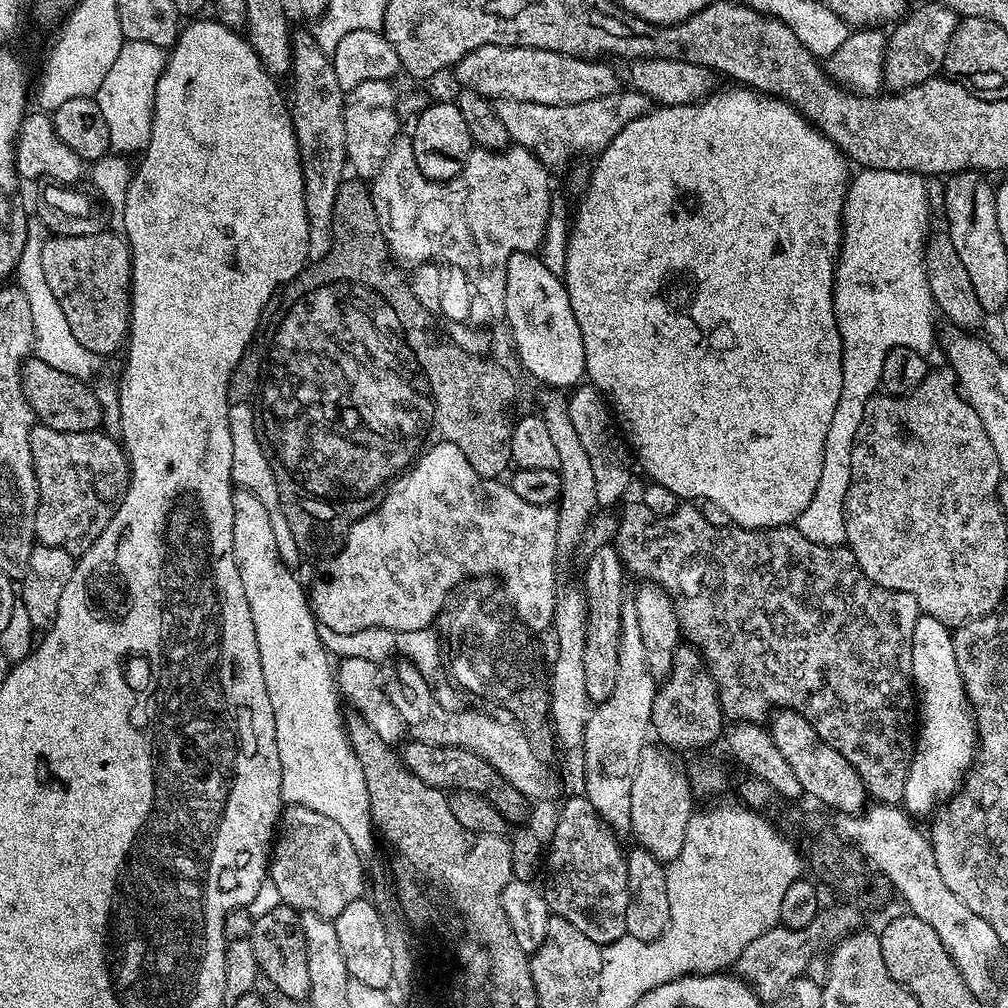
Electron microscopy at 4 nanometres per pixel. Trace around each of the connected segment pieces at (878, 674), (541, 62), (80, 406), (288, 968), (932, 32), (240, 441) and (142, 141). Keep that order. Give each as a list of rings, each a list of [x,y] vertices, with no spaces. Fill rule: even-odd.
[[[643,502],[628,504],[624,512],[619,513],[618,532],[614,541],[616,552],[624,563],[625,569],[644,582],[657,584],[672,599],[674,610],[678,614],[683,639],[692,644],[704,656],[708,672],[716,683],[716,692],[720,696],[720,709],[732,722],[764,722],[773,715],[774,710],[787,710],[805,716],[814,726],[814,730],[834,750],[838,750],[846,762],[856,768],[856,773],[864,780],[864,787],[876,795],[881,804],[899,805],[904,798],[906,778],[914,755],[914,729],[918,724],[918,697],[912,683],[912,643],[914,626],[922,614],[918,602],[905,592],[891,592],[889,588],[878,586],[858,566],[851,548],[841,546],[827,548],[818,542],[810,542],[800,533],[799,527],[782,528],[741,528],[727,526],[723,528],[712,520],[707,520],[696,506],[680,506],[669,516],[652,513]]]
[[[491,44],[490,46],[478,46],[478,50],[466,54],[454,65],[454,72],[456,72],[457,85],[460,88],[472,88],[478,94],[489,98],[529,100],[539,104],[573,104],[608,96],[621,87],[619,78],[604,64],[607,63],[596,58],[577,58],[550,50],[511,48],[501,44]]]
[[[29,358],[20,366],[20,381],[22,382],[22,394],[26,402],[30,402],[30,410],[35,414],[39,423],[50,426],[50,430],[62,430],[63,432],[94,432],[101,427],[104,412],[95,391],[87,383],[70,374],[62,374],[62,370],[54,370],[47,362],[35,358]]]
[[[280,903],[270,914],[262,914],[251,921],[250,939],[254,958],[258,962],[262,975],[266,977],[273,989],[292,1000],[307,1001],[310,994],[310,966],[306,938],[300,925],[300,913],[289,904]]]
[[[942,2],[924,4],[921,8],[910,12],[895,25],[896,33],[887,37],[884,88],[893,93],[902,92],[905,88],[913,88],[941,75],[946,58],[946,46],[950,46],[950,38],[954,38],[954,30],[961,22],[958,13]]]
[[[251,403],[233,404],[228,409],[230,418],[230,447],[232,449],[232,482],[237,489],[254,494],[258,502],[270,511],[271,530],[274,531],[275,546],[278,547],[279,557],[291,569],[297,569],[302,557],[302,551],[293,536],[292,525],[287,521],[286,515],[279,509],[280,502],[278,487],[275,485],[274,474],[271,473],[270,462],[263,452],[257,432],[258,412]]]
[[[127,41],[122,50],[118,50],[118,58],[114,58],[114,66],[110,66],[106,78],[102,78],[102,86],[96,88],[94,98],[98,102],[98,110],[102,110],[102,115],[106,117],[106,126],[110,130],[110,149],[113,153],[140,154],[148,147],[156,87],[165,59],[166,52],[163,48],[150,42]]]

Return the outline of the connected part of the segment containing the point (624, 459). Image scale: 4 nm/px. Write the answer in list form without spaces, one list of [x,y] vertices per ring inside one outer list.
[[[580,386],[572,394],[573,396],[569,395],[566,400],[568,417],[570,422],[574,422],[574,430],[578,434],[578,442],[582,442],[582,450],[586,450],[586,454],[592,459],[596,475],[596,499],[601,505],[612,506],[612,503],[627,490],[628,483],[632,480],[633,465],[630,463],[629,445],[614,423],[608,401],[601,396],[598,389]]]

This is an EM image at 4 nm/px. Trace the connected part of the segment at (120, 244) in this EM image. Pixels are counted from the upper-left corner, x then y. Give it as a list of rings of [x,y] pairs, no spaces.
[[[105,230],[96,234],[88,234],[85,237],[62,237],[49,235],[48,241],[42,246],[42,270],[46,273],[46,283],[50,286],[54,298],[58,298],[58,306],[62,306],[62,314],[66,314],[66,322],[70,322],[70,330],[74,330],[74,338],[86,346],[92,355],[97,358],[108,356],[111,352],[121,351],[122,345],[128,339],[130,327],[130,309],[132,306],[132,251],[128,248],[127,239],[123,235],[115,236],[112,230]]]

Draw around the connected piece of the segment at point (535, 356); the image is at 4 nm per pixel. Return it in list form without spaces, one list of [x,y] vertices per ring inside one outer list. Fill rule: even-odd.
[[[516,252],[506,262],[502,316],[512,327],[512,340],[516,343],[521,366],[534,379],[549,384],[552,390],[571,389],[586,376],[582,330],[578,330],[563,279],[557,273],[555,276],[538,257],[536,252]]]

